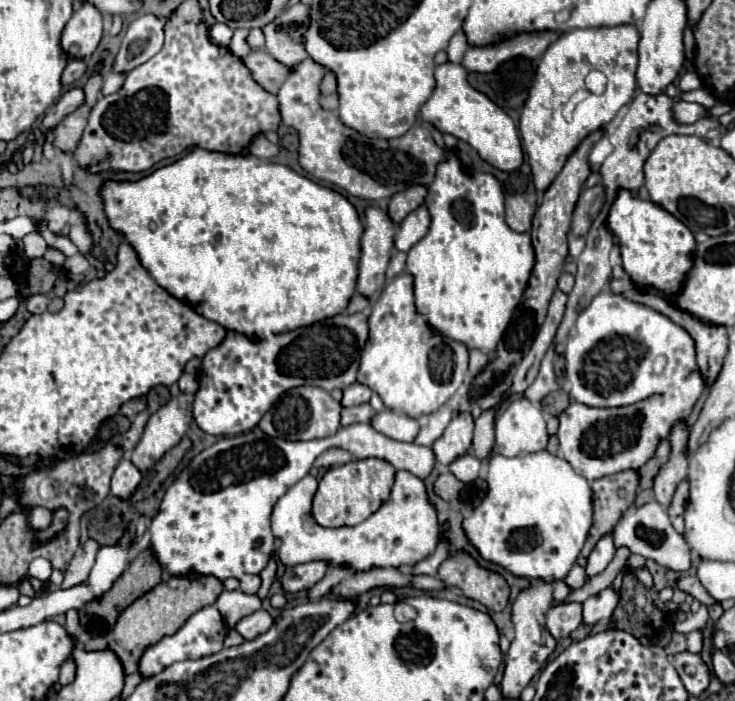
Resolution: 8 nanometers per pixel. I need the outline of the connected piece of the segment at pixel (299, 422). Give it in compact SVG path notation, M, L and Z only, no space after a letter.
M301 385L283 393L275 401L275 405L263 415L263 419L259 421L259 427L269 437L277 435L289 441L311 441L311 439L331 437L331 433L337 433L339 415L341 415L341 403L337 403L325 389Z

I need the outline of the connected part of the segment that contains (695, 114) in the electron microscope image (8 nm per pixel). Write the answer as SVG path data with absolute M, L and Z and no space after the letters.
M677 101L673 107L671 107L671 113L673 113L673 119L679 123L679 125L691 125L699 119L703 119L707 115L707 109L697 105L697 103L687 103L687 101Z

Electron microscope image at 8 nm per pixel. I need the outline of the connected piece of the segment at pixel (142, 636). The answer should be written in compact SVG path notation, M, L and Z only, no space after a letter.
M187 575L187 577L167 577L163 583L159 583L155 589L139 597L133 605L129 605L117 619L113 631L101 639L99 649L111 649L117 653L125 675L139 669L139 659L143 657L143 651L151 645L155 645L165 635L173 635L193 613L199 609L213 605L217 597L223 591L223 583L215 577L205 575Z

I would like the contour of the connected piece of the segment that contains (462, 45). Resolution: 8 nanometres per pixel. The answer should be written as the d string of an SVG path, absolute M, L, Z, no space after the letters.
M463 31L455 33L455 35L451 37L451 41L449 41L449 47L447 47L447 57L449 57L449 61L451 61L451 63L461 63L467 47L469 47L469 45L467 45L467 39L465 39Z

